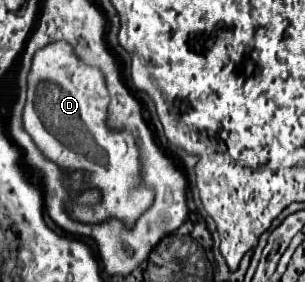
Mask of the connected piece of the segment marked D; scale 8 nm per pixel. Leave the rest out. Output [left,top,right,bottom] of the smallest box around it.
[22,41,154,229]

